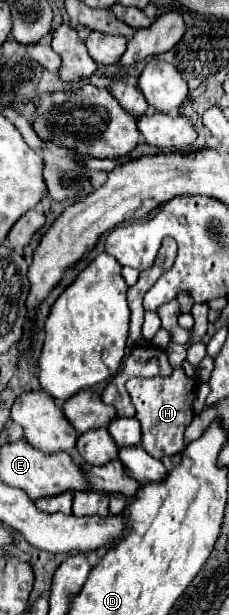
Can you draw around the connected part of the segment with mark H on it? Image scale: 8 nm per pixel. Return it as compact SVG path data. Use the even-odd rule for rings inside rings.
M177 368L169 378L133 378L127 384L133 406L137 408L137 420L141 422L143 440L141 448L157 460L169 460L183 450L183 432L193 420L193 400L197 396L197 382L187 378L183 368Z

